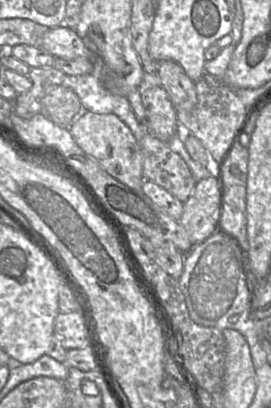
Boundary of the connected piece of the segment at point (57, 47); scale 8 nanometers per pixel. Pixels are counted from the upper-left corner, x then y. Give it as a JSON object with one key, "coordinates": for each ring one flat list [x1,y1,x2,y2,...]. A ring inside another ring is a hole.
{"coordinates":[[61,25,50,28,49,32,42,39,41,47,55,58,72,60,78,57,85,57,94,63,94,53,85,47,83,39,75,29]]}

